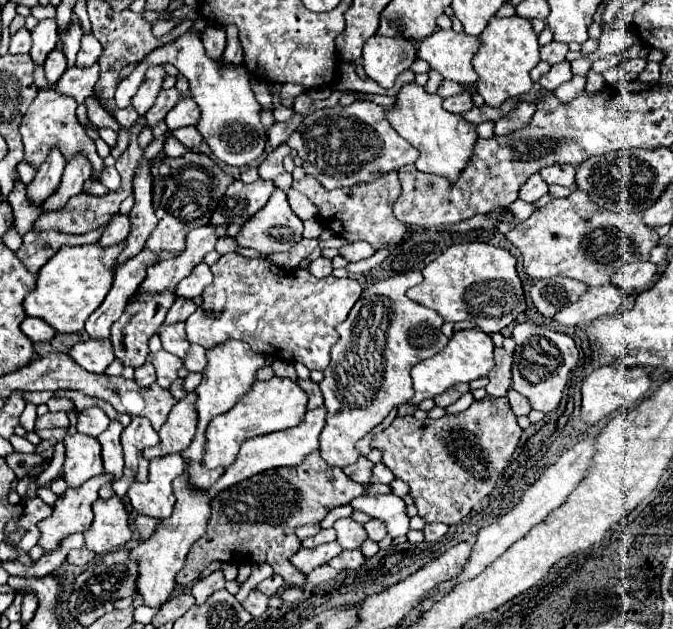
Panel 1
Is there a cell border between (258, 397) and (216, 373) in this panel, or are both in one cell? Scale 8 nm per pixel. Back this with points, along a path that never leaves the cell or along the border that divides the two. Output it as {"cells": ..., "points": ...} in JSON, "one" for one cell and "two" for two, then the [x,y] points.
{"cells":"two","points":[[207,431],[212,419],[235,407],[236,403],[239,403],[239,400],[242,400],[243,396],[250,392],[252,383],[257,380]]}

